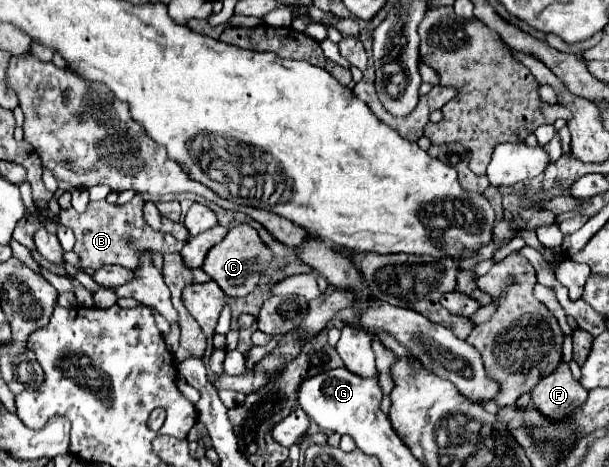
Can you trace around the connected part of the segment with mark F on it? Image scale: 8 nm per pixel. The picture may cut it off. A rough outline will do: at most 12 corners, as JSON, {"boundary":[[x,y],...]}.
{"boundary":[[565,363],[531,391],[543,417],[563,421],[587,401]]}

